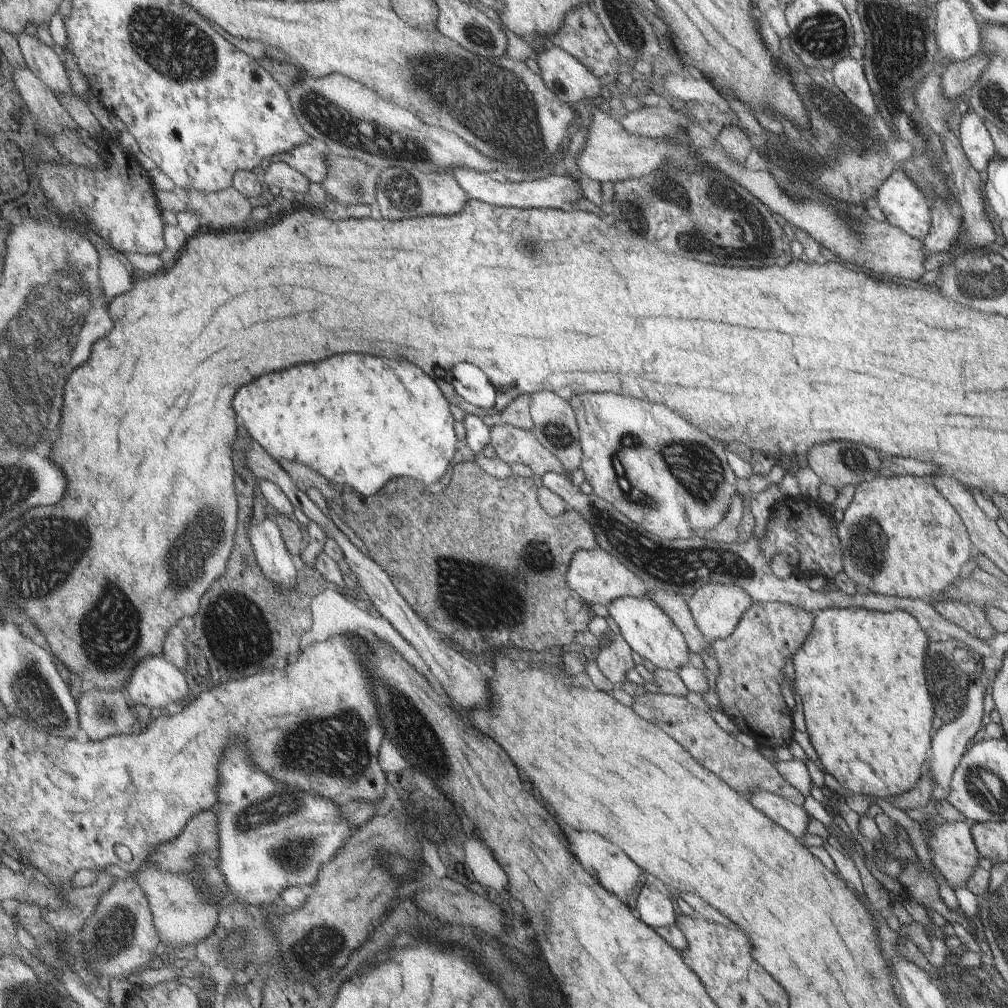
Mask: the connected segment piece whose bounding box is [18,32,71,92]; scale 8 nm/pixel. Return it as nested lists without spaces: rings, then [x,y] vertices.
[[[29,32],[21,33],[18,41],[26,64],[52,88],[53,92],[71,91],[71,82],[65,72],[65,66],[51,46],[47,46]]]

